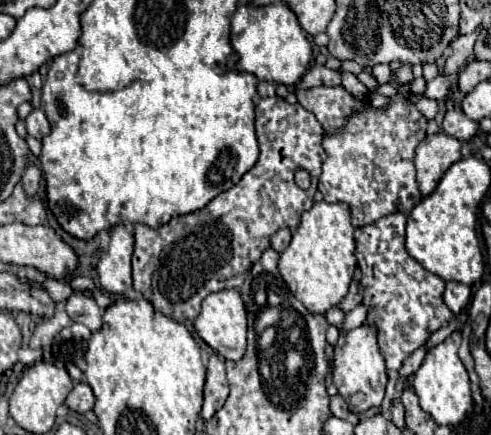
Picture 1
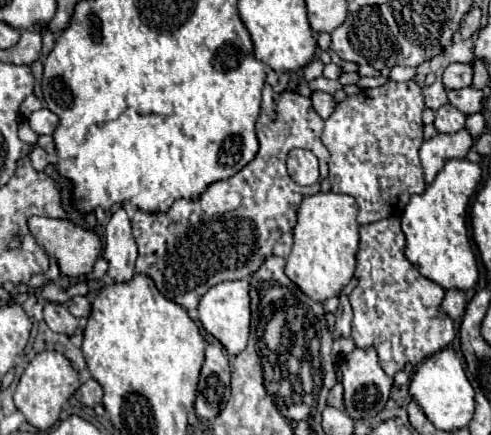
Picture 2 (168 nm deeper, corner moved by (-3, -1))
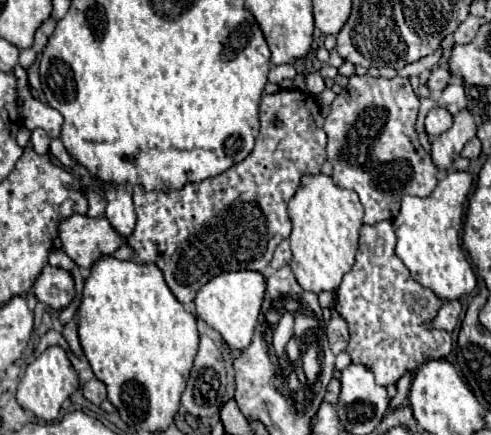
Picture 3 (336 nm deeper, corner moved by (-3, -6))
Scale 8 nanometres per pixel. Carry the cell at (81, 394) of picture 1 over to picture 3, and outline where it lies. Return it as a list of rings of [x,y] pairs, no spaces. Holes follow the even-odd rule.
[[[97,378],[89,380],[85,386],[83,386],[83,396],[87,400],[91,400],[93,404],[101,404],[105,398],[107,398],[107,390],[105,390],[105,384]]]

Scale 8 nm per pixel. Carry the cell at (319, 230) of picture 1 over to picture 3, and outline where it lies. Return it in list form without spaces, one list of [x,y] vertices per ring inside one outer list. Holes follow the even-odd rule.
[[[303,176],[299,190],[289,200],[289,218],[293,222],[293,232],[289,236],[293,260],[289,266],[299,286],[315,294],[337,290],[355,262],[359,228],[363,224],[363,206],[359,196],[351,190],[339,188],[331,176]]]

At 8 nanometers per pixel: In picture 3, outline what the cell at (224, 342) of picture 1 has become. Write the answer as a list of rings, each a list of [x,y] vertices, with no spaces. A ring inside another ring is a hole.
[[[221,272],[219,276],[213,276],[207,284],[203,284],[203,288],[199,288],[195,296],[197,316],[203,318],[211,328],[215,328],[231,348],[243,350],[251,344],[251,338],[255,334],[265,290],[267,284],[261,272]]]

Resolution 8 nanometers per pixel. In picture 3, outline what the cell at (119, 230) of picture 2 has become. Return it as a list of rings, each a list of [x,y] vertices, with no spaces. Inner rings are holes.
[[[125,188],[117,190],[115,198],[107,202],[105,216],[109,218],[111,226],[123,238],[127,238],[133,232],[133,228],[135,228],[135,208],[133,208],[133,196],[131,196],[131,192],[125,190]]]

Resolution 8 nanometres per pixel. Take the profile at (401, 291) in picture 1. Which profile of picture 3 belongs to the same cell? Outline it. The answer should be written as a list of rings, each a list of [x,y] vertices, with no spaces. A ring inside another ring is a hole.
[[[391,220],[373,226],[363,224],[355,264],[335,290],[335,310],[349,328],[347,354],[355,364],[373,370],[377,384],[385,388],[397,384],[401,376],[413,374],[425,362],[447,358],[451,352],[451,336],[427,326],[441,300],[411,278],[405,264],[395,256],[395,242]]]

